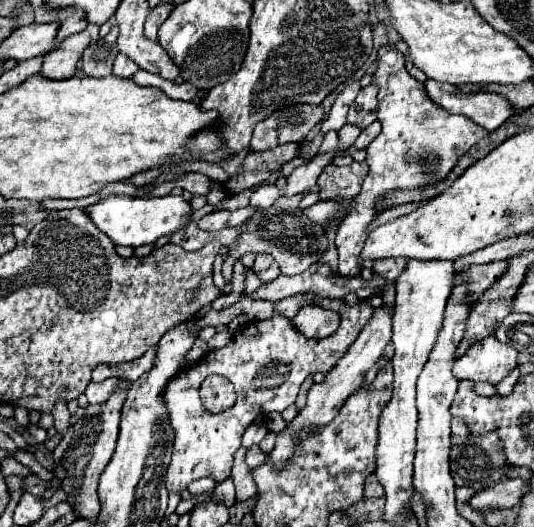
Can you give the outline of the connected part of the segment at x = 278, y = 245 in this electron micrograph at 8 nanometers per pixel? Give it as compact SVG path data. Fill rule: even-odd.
M302 195L280 197L270 209L260 211L254 217L250 217L250 221L244 223L244 229L240 225L240 227L226 227L226 229L208 233L208 231L202 231L196 223L190 223L186 229L180 229L178 233L174 233L170 237L170 243L180 245L186 251L196 251L210 241L220 241L224 247L228 247L230 261L234 263L248 251L270 253L280 265L280 271L284 275L296 275L296 273L306 271L312 263L322 261L322 255L328 247L326 231L318 229L318 225L310 225L310 219L300 209L300 201L302 201Z

